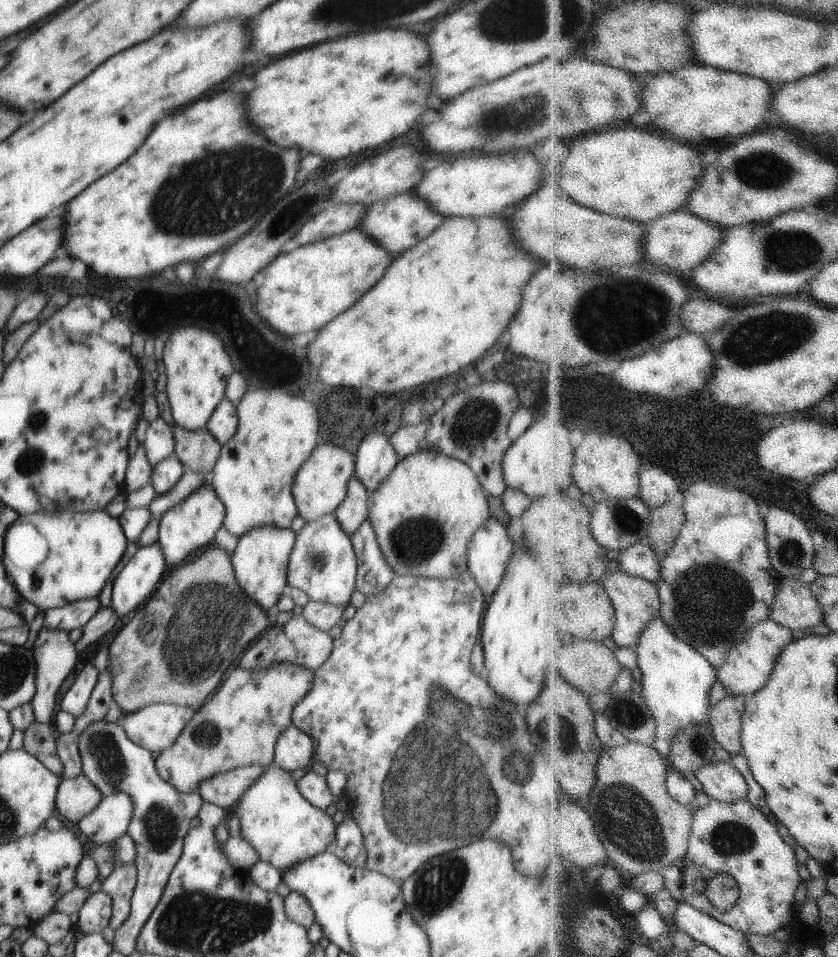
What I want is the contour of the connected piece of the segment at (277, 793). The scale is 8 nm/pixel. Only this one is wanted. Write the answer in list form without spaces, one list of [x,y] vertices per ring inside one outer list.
[[[274,763],[241,794],[232,810],[241,822],[242,838],[259,854],[259,860],[277,868],[281,874],[296,863],[305,861],[331,848],[334,843],[334,822],[325,810],[317,809],[297,789],[290,772]]]

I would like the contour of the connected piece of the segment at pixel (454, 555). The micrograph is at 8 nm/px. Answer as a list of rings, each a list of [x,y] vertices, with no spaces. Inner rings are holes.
[[[421,450],[399,459],[371,494],[367,516],[394,576],[447,579],[464,572],[472,535],[490,518],[482,490],[467,464],[440,451]]]

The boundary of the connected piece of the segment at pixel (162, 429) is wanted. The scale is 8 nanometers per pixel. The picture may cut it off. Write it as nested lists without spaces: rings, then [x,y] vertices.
[[[160,416],[151,420],[143,443],[153,469],[160,460],[174,454],[175,440],[172,424],[167,423]]]

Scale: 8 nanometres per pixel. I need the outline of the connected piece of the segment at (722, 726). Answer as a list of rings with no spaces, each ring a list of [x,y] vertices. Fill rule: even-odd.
[[[727,694],[712,708],[710,724],[722,747],[734,756],[743,754],[743,716],[747,712],[749,695]]]

